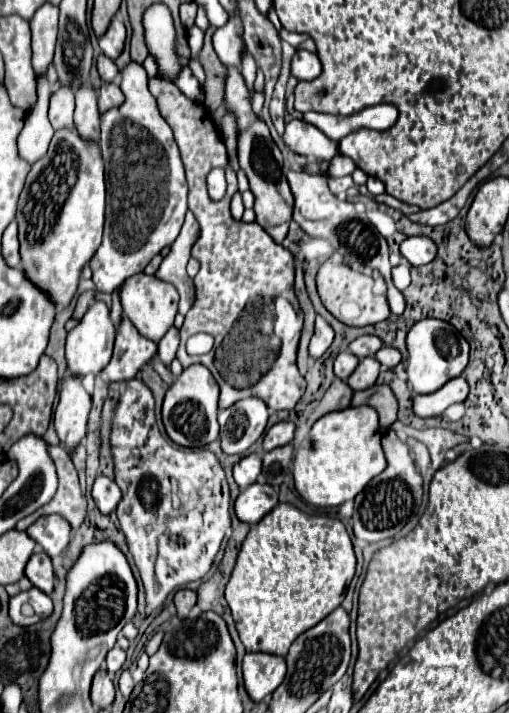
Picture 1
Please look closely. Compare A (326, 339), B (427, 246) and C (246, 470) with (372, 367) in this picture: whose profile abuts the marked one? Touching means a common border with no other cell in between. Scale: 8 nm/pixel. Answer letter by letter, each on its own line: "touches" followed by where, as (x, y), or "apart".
A: apart
B: apart
C: apart

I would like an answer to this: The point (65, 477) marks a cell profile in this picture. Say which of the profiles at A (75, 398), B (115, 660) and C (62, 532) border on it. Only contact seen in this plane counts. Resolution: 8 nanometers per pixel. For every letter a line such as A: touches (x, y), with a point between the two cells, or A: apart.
A: touches (64, 449)
B: apart
C: touches (64, 519)

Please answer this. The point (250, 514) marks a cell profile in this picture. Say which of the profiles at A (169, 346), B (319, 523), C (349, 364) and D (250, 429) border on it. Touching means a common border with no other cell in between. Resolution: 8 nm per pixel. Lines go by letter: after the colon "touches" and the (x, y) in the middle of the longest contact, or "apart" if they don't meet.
A: apart
B: touches (264, 515)
C: apart
D: apart

